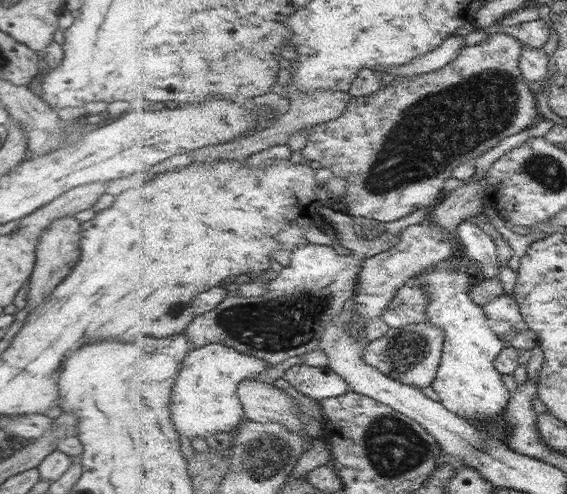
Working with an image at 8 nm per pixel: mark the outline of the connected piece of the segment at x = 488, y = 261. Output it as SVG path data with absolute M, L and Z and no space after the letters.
M465 222L460 226L458 239L466 248L466 255L481 266L480 277L496 279L500 276L502 262L498 258L498 244L490 234L486 234L478 224Z

